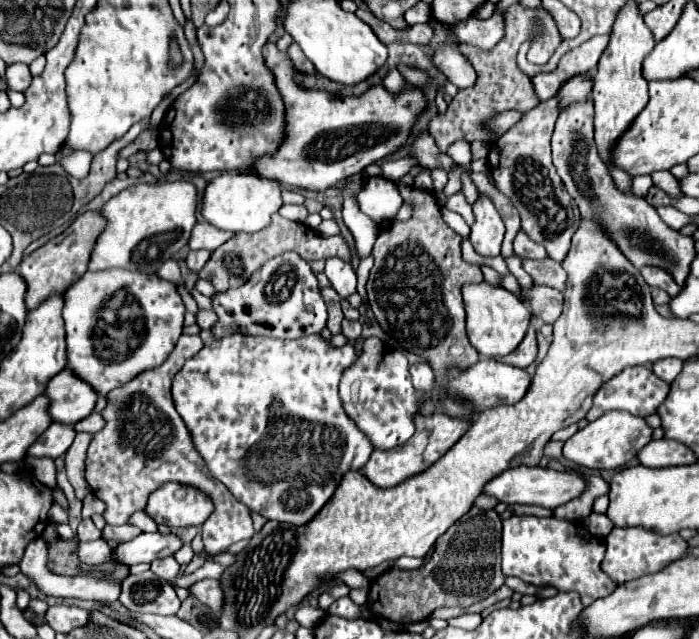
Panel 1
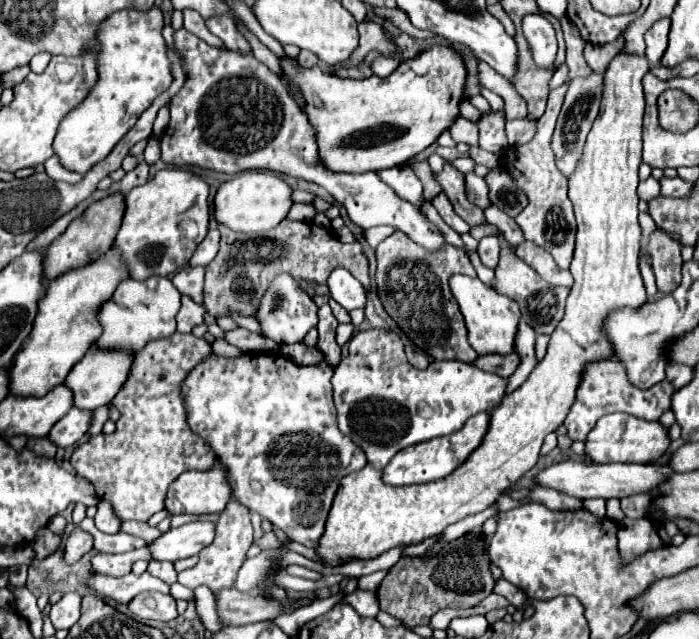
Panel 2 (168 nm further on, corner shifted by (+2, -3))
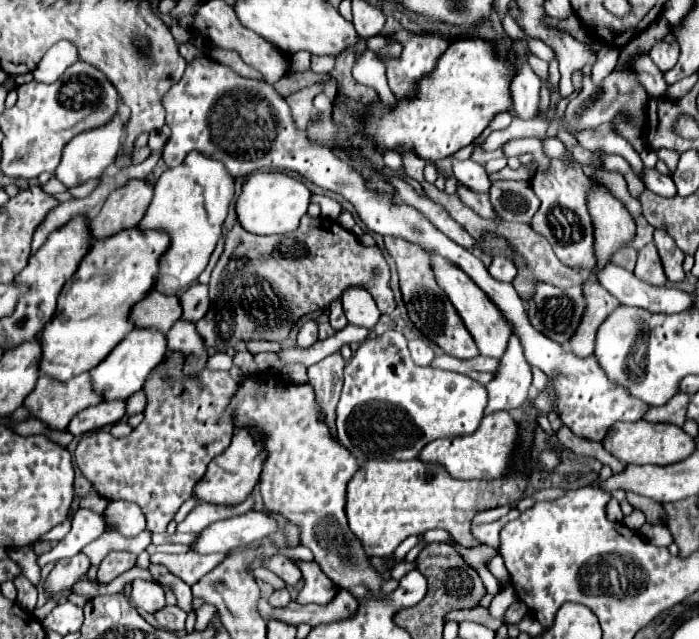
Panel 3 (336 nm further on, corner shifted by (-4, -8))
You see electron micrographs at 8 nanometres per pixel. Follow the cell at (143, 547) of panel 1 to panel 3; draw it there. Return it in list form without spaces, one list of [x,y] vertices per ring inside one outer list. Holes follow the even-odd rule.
[[[249,511],[239,517],[209,525],[193,545],[197,553],[229,553],[249,543],[259,543],[277,531],[277,521],[265,511]]]

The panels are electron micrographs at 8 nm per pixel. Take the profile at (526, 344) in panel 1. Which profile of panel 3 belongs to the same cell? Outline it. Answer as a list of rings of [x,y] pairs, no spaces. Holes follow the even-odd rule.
[[[439,355],[431,361],[431,367],[437,367],[437,369],[449,369],[449,371],[455,371],[455,373],[465,373],[467,377],[473,377],[475,381],[479,383],[489,383],[493,377],[495,377],[495,371],[497,371],[497,365],[499,361],[493,359],[493,357],[475,357],[475,359],[455,359],[455,357],[449,357],[449,355]]]

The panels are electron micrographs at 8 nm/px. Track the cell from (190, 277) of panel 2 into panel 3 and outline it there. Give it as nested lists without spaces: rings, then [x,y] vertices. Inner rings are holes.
[[[193,283],[189,289],[185,289],[181,295],[181,319],[183,321],[199,321],[207,309],[209,309],[209,289],[207,285],[201,285],[201,283]]]

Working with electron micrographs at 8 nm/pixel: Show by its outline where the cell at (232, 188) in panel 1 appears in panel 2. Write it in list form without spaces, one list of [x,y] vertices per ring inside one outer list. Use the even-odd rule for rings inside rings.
[[[247,170],[223,182],[213,198],[215,220],[235,232],[267,232],[287,218],[291,208],[291,188],[273,172]]]

